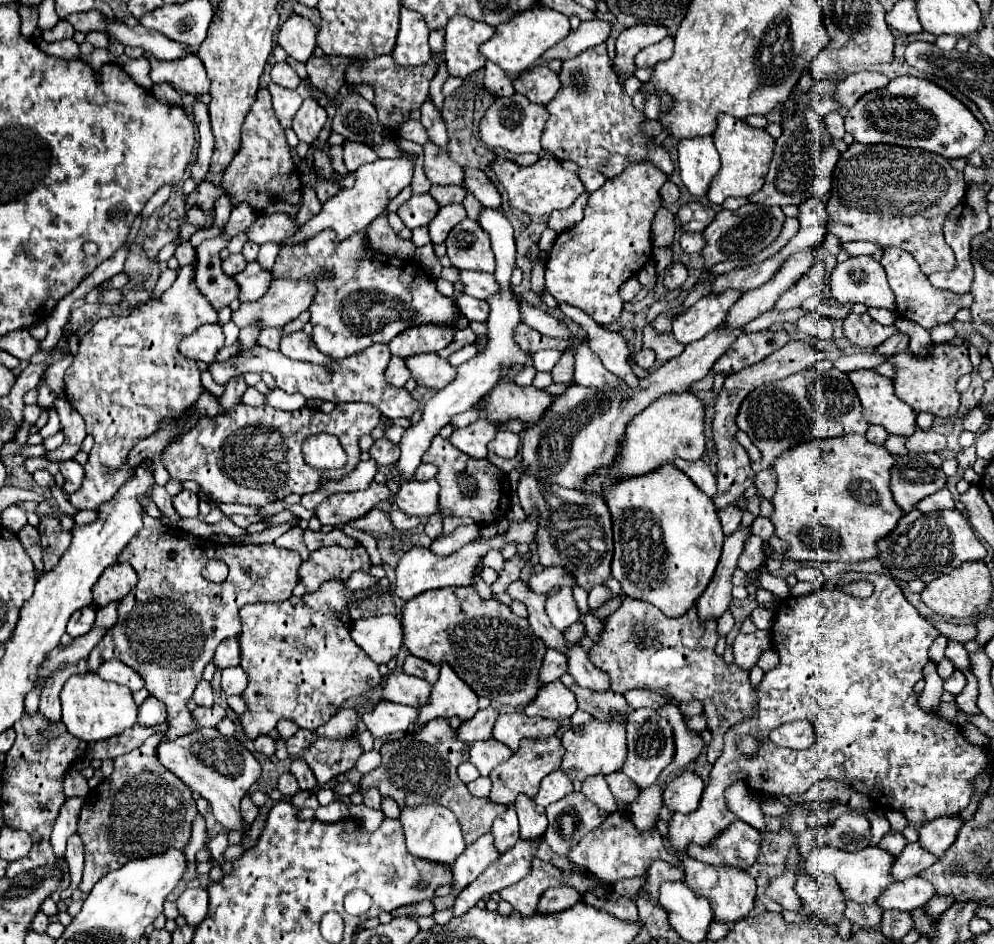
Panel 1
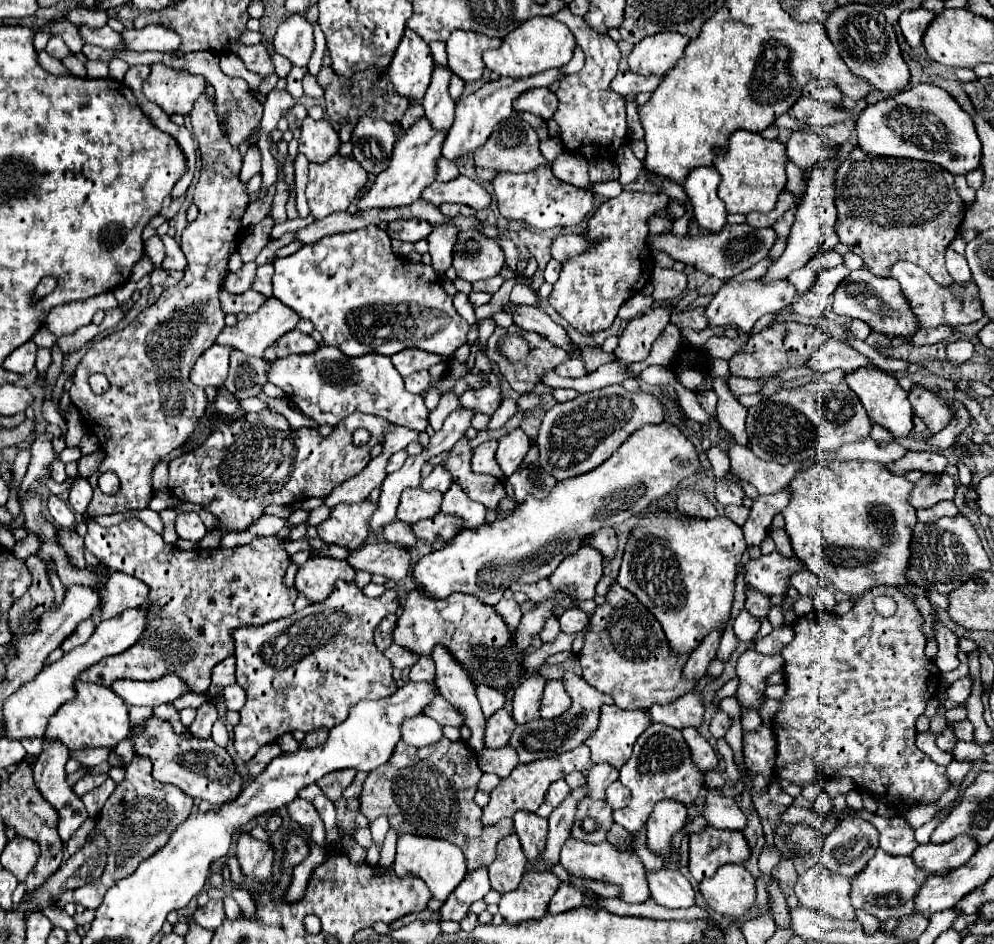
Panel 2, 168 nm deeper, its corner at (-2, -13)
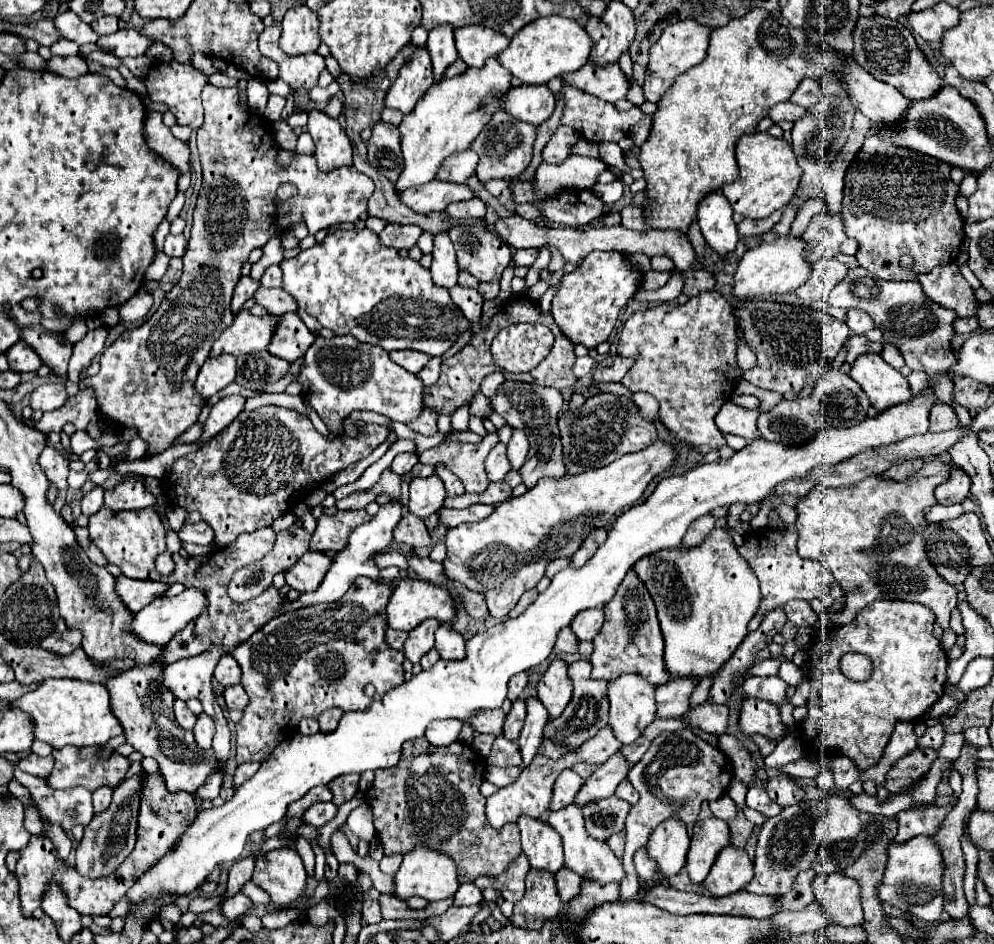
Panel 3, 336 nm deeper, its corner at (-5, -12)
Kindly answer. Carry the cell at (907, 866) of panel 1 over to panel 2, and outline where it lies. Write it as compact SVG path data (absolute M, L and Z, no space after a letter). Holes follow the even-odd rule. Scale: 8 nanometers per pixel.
M959 836L945 844L923 844L911 854L913 862L931 872L931 874L947 874L959 866L963 866L977 850L977 844L969 836Z

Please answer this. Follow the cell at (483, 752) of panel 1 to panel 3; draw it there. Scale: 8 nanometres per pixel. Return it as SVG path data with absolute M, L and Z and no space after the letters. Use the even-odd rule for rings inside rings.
M496 737L492 751L488 755L488 761L498 767L510 767L510 765L522 765L522 757L518 753L518 743L508 741L506 737Z

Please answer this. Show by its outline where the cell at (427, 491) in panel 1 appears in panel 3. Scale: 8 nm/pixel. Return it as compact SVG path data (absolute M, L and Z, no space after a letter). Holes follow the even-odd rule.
M430 475L426 479L414 479L410 483L410 513L426 519L428 515L436 513L446 499L446 491L438 475Z

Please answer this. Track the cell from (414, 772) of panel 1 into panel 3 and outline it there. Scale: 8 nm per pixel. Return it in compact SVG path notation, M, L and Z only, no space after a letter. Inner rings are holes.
M424 737L408 741L402 751L402 759L394 769L378 769L372 789L368 791L368 805L374 813L374 825L378 831L378 841L386 855L404 855L418 845L426 845L434 851L442 851L454 859L458 881L468 883L482 875L496 877L506 871L506 867L522 853L520 833L516 825L506 825L496 831L488 825L484 815L486 799L480 793L480 783L484 781L486 761L468 745L452 743L448 747L434 747Z

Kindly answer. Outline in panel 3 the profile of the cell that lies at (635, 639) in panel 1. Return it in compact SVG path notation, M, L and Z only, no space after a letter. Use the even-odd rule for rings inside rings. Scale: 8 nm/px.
M634 571L626 573L614 599L606 603L604 613L606 621L600 635L594 639L594 653L590 655L592 679L614 681L624 673L640 673L654 685L670 681L670 675L664 667L664 639L656 617L656 607L646 585Z

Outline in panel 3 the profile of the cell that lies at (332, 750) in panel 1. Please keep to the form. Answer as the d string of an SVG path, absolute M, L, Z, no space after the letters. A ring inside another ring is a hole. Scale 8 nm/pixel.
M346 775L346 777L336 777L334 781L330 781L330 791L334 793L334 803L336 805L342 805L346 801L350 801L356 791L358 791L358 781L360 781L360 775Z

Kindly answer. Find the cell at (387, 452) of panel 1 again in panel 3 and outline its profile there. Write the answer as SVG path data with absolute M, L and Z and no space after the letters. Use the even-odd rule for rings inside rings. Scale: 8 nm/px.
M400 453L400 455L394 457L390 469L392 469L394 473L398 473L398 475L404 475L404 473L408 473L416 463L418 463L418 455L416 455L416 453Z

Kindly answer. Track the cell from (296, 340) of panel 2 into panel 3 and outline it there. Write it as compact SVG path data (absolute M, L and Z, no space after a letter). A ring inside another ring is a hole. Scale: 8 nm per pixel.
M286 313L278 317L274 337L268 345L268 351L292 363L300 355L306 353L306 349L314 343L314 339L316 335L308 331L308 327L302 323L298 313Z

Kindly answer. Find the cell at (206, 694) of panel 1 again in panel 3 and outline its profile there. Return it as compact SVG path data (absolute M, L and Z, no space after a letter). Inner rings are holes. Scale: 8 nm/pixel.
M200 713L194 725L194 735L196 735L196 743L200 749L210 749L210 743L214 737L214 719L208 717L206 713Z

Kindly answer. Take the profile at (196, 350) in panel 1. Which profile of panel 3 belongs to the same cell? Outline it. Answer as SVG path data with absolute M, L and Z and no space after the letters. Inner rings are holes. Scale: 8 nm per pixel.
M232 355L208 359L200 367L200 373L196 379L196 391L204 399L208 399L214 393L218 393L220 389L224 389L226 385L230 385L234 377L236 377L236 359Z

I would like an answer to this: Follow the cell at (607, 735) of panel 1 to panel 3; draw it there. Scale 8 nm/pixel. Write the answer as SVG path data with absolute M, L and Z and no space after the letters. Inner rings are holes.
M634 673L618 677L614 683L608 683L610 699L610 727L622 743L634 743L640 733L654 721L656 685L650 685L646 679Z

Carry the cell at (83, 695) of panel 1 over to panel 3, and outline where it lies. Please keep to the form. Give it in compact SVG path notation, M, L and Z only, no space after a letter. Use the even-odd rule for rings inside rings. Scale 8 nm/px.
M46 679L34 691L12 701L14 707L24 711L34 723L34 737L62 749L66 745L88 747L104 745L112 737L122 735L124 729L110 711L108 691L102 683L78 681L78 679Z

